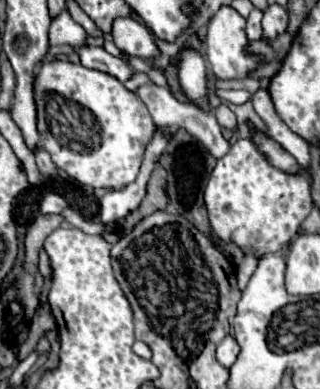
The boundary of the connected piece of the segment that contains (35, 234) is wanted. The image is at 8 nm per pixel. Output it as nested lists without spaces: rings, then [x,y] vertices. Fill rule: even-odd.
[[[38,215],[36,221],[28,227],[26,237],[24,237],[24,247],[26,247],[26,267],[38,265],[38,251],[44,245],[44,239],[60,227],[62,217],[60,215]]]

